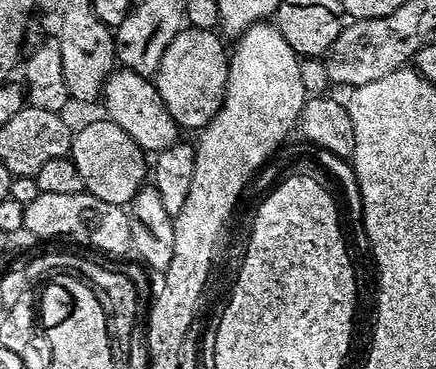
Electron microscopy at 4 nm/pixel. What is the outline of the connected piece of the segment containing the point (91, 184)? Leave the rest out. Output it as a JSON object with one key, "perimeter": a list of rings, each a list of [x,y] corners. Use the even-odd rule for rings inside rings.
{"perimeter":[[[108,118],[73,132],[69,158],[80,169],[83,188],[100,201],[112,201],[112,205],[129,205],[148,179],[148,159],[142,148]]]}

